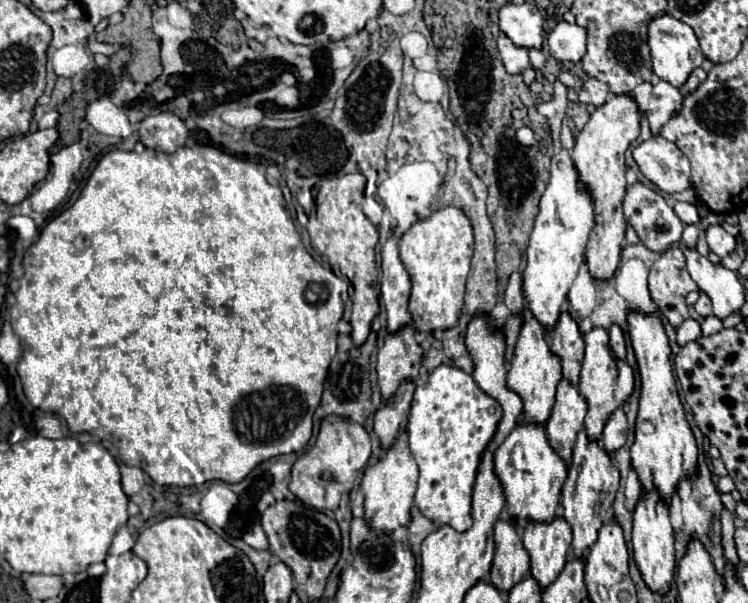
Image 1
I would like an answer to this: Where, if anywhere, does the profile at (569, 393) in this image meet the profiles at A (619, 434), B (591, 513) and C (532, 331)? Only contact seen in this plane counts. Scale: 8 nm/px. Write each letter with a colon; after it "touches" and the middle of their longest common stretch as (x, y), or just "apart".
A: apart
B: touches (573, 445)
C: touches (554, 400)

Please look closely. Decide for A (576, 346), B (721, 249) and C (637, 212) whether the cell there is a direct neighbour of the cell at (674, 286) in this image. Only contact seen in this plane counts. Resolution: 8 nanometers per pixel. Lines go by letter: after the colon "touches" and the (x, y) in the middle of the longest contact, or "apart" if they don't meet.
A: apart
B: apart
C: touches (669, 246)

